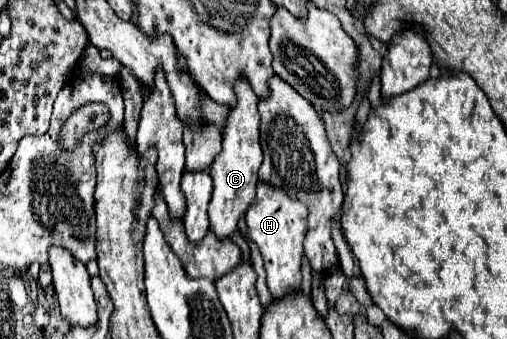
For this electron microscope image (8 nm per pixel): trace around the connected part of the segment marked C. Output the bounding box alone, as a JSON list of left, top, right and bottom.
[208,80,262,240]

